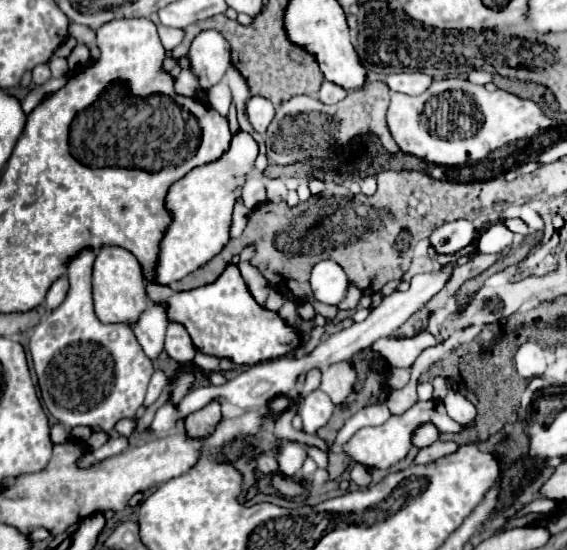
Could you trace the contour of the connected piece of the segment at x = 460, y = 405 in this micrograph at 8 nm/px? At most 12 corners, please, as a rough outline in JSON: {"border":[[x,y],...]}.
{"border":[[457,391],[443,399],[449,417],[471,423],[477,407]]}

